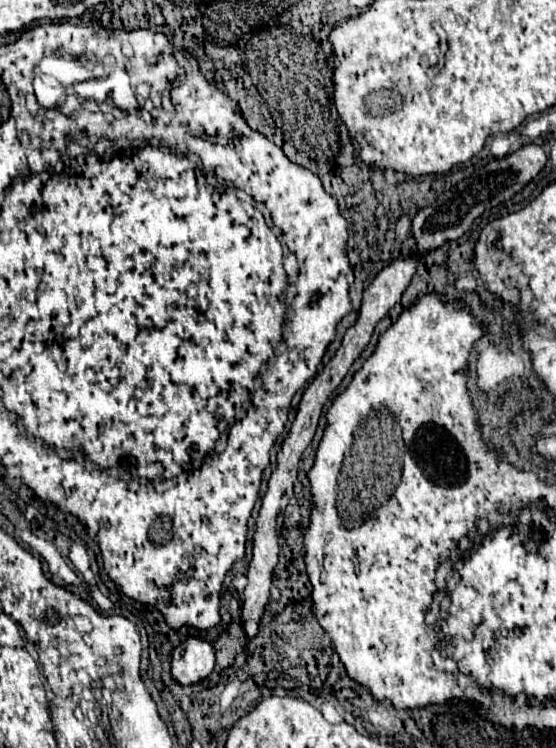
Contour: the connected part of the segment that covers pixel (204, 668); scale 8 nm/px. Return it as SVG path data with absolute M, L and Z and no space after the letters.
M187 636L173 650L171 674L179 684L195 684L215 668L215 646L199 636Z

